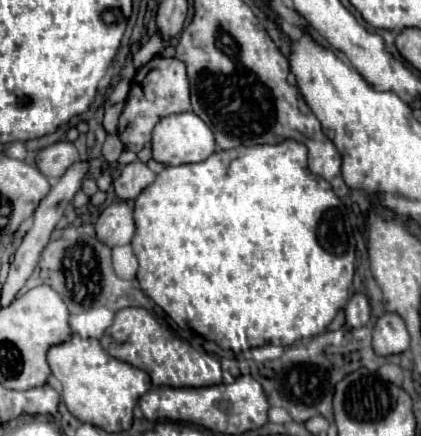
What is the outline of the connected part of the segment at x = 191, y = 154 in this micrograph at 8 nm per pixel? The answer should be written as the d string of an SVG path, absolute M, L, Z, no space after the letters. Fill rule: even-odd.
M192 112L172 114L162 118L152 134L152 156L154 160L170 166L178 164L190 164L190 162L202 162L216 150L216 140L212 130Z

